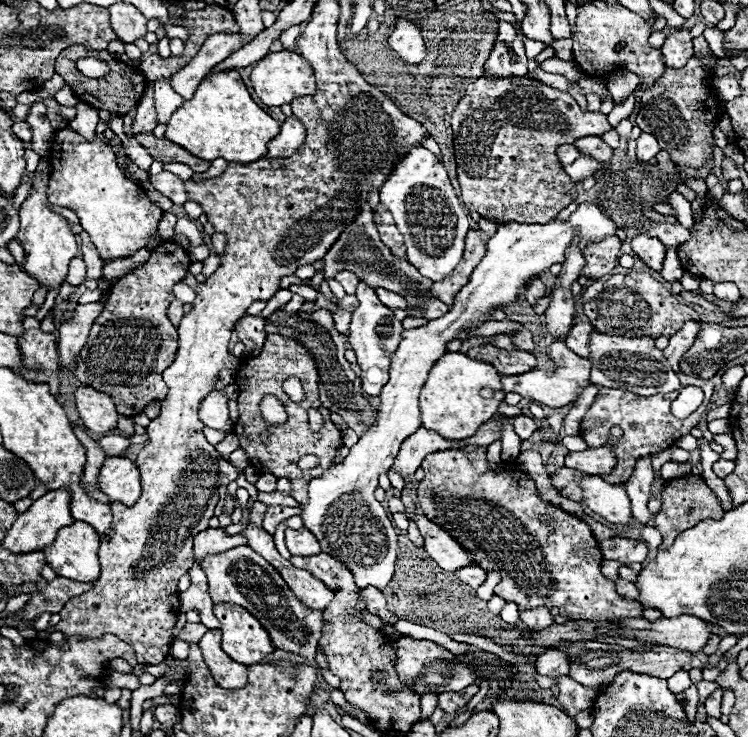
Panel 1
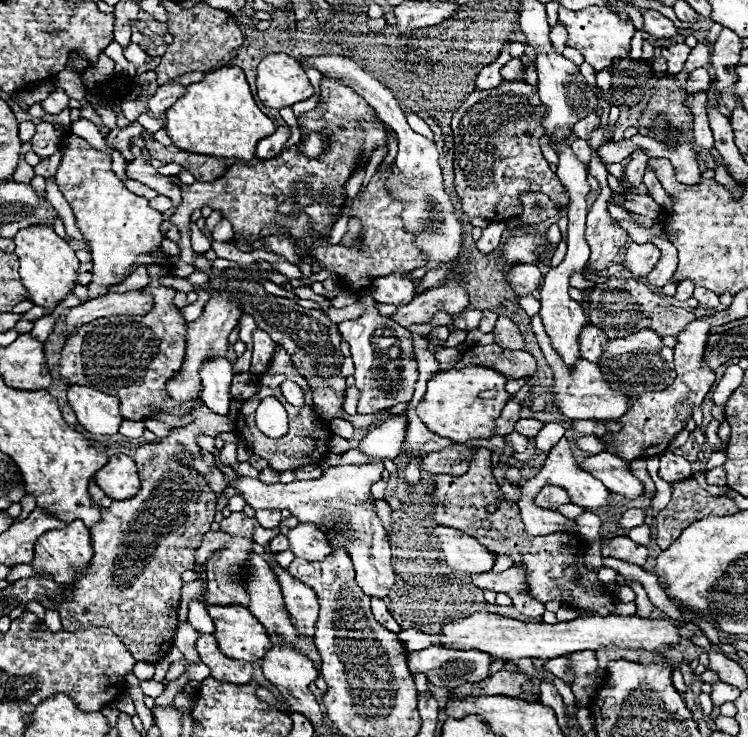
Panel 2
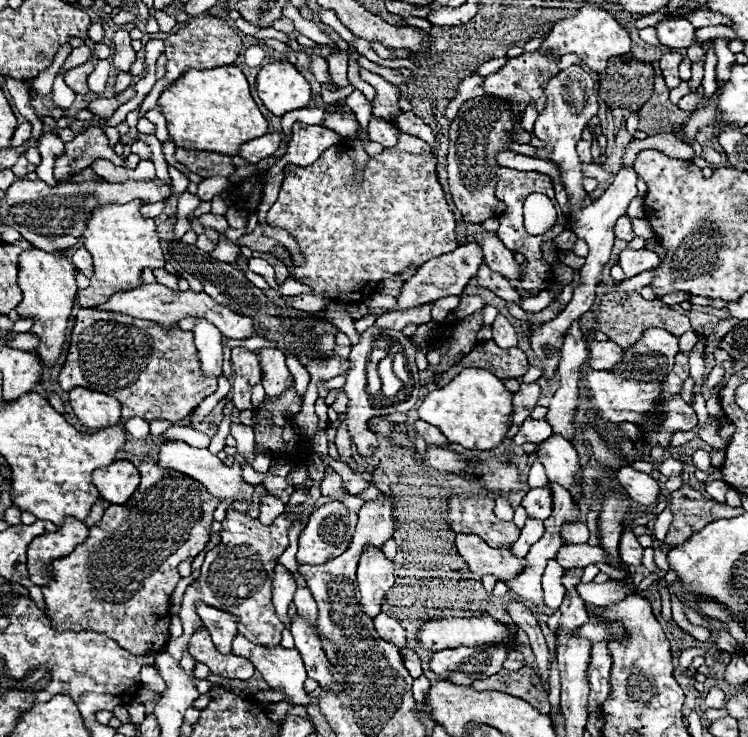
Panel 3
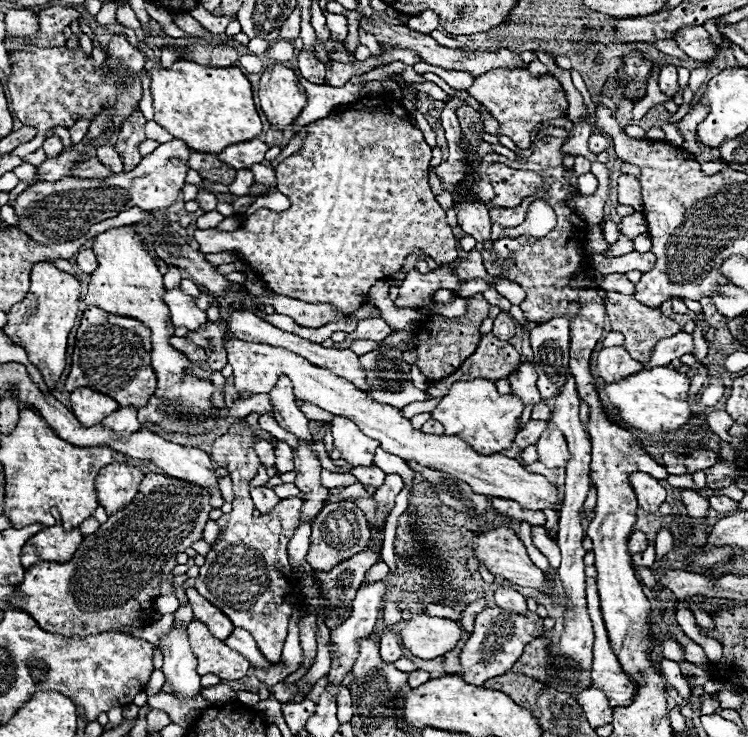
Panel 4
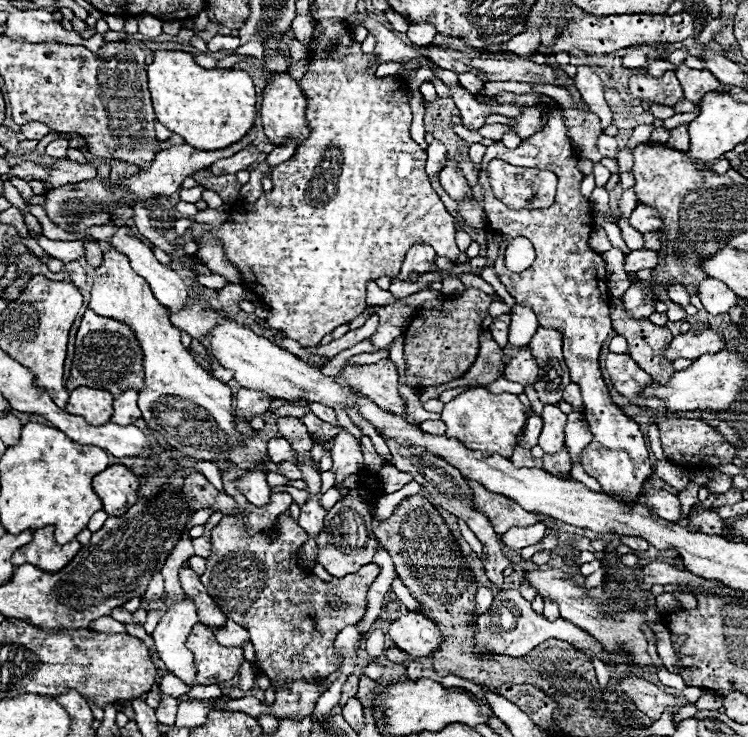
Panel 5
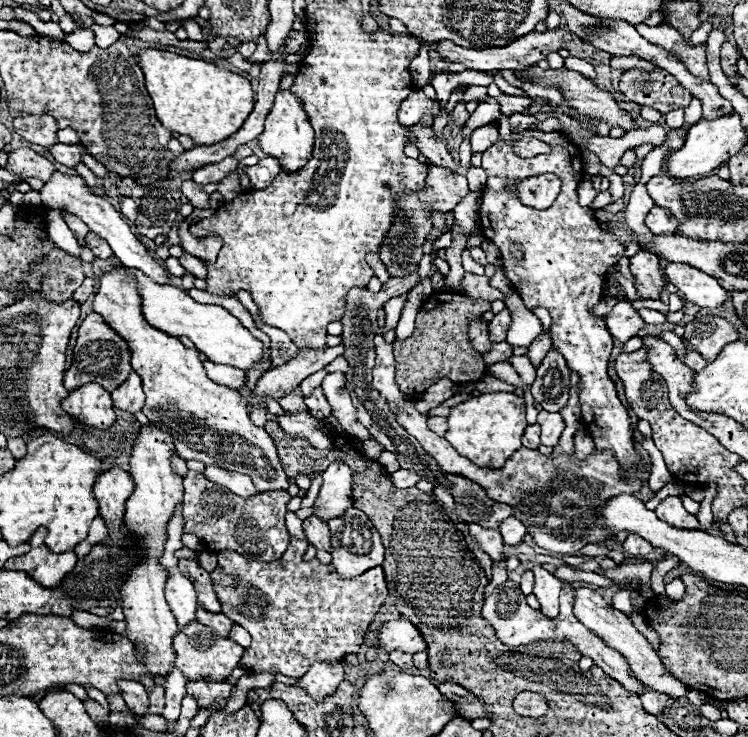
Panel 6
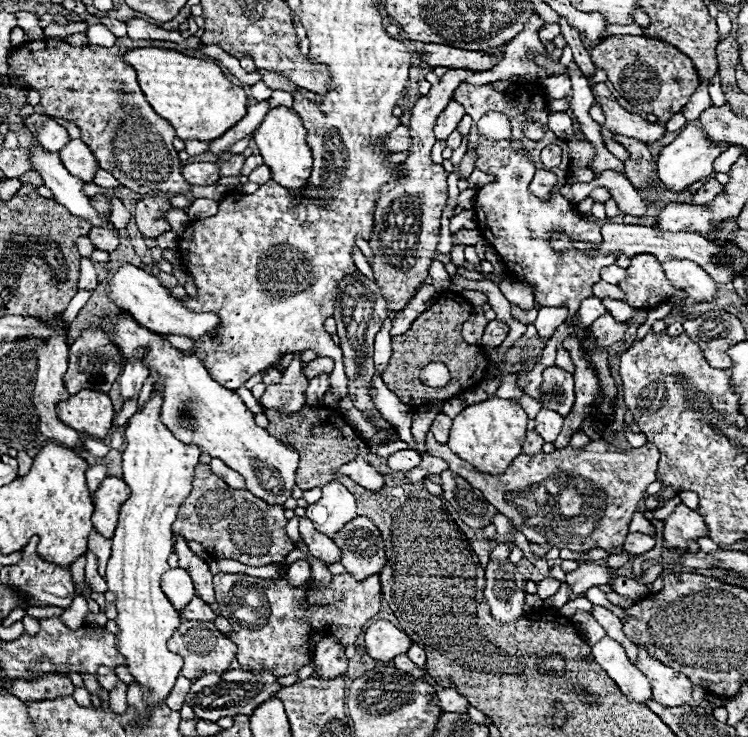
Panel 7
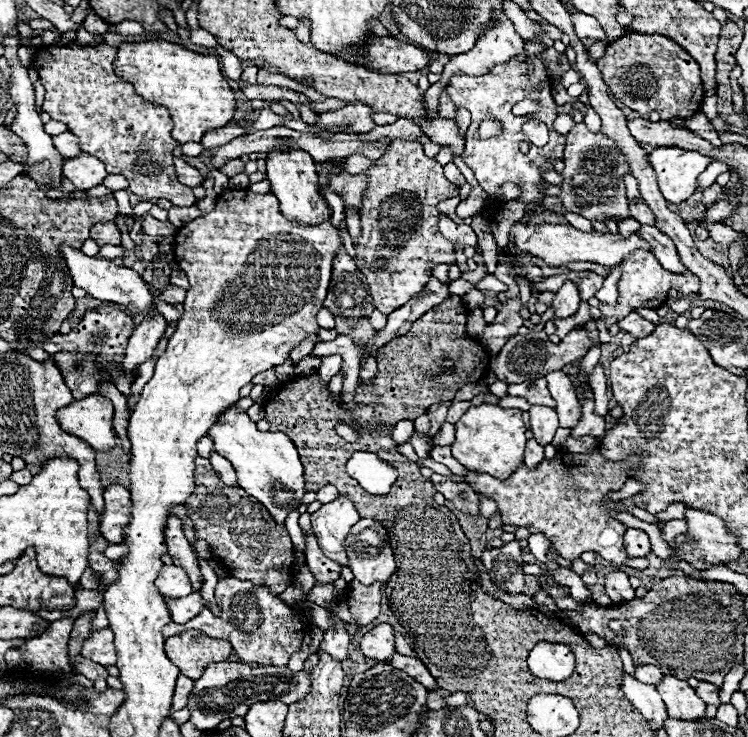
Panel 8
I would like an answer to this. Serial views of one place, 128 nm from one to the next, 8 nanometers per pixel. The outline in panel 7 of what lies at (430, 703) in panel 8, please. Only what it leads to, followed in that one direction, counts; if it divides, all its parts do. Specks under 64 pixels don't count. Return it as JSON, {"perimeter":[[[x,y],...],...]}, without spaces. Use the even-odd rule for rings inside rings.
{"perimeter":[[[444,688],[438,692],[438,706],[442,712],[468,712],[468,700],[454,688]]]}

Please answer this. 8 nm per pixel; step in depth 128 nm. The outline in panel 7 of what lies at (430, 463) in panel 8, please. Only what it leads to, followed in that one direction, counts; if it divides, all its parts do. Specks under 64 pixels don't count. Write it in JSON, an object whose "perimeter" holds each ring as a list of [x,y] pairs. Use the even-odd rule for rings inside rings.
{"perimeter":[[[398,450],[398,452],[394,452],[394,456],[388,456],[388,466],[392,470],[406,472],[406,470],[418,466],[420,460],[422,460],[420,454],[416,454],[414,450]]]}

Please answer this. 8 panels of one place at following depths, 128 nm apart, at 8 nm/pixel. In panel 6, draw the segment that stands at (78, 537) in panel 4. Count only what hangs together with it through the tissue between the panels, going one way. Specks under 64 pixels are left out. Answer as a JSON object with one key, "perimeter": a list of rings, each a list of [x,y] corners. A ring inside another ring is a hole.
{"perimeter":[[[38,528],[32,538],[30,538],[30,546],[32,550],[24,556],[14,556],[4,564],[4,570],[24,570],[30,574],[30,578],[34,578],[38,584],[42,586],[58,586],[62,582],[62,578],[74,568],[76,564],[76,552],[64,552],[64,554],[54,554],[48,550],[48,546],[44,544],[46,538],[46,528]]]}

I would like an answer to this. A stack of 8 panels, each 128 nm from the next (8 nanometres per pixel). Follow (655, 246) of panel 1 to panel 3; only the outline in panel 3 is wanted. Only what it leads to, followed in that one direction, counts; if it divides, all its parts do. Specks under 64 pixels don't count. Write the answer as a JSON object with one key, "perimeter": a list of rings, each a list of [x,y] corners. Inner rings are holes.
{"perimeter":[[[626,248],[626,250],[620,252],[618,264],[624,270],[626,278],[632,278],[632,276],[638,276],[640,272],[656,268],[660,264],[660,258],[658,258],[656,252],[652,252],[648,248],[640,248],[640,250]]]}

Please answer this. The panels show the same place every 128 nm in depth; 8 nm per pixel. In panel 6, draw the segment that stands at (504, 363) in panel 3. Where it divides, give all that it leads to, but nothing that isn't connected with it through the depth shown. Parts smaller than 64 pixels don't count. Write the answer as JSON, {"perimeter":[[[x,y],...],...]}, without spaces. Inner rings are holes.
{"perimeter":[[[474,320],[470,324],[470,342],[474,344],[476,350],[482,350],[482,352],[488,352],[492,348],[492,342],[488,338],[488,322]],[[439,378],[436,384],[432,384],[424,394],[422,398],[416,402],[416,410],[426,414],[428,410],[440,406],[442,402],[453,396],[455,384],[448,378]]]}

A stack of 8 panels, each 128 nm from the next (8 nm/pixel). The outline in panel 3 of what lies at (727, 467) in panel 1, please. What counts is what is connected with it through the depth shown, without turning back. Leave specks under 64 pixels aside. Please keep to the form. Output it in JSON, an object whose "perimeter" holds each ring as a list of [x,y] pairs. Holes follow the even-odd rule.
{"perimeter":[[[710,480],[706,484],[706,494],[718,502],[724,502],[724,496],[726,496],[726,490],[728,490],[728,484],[724,480]]]}

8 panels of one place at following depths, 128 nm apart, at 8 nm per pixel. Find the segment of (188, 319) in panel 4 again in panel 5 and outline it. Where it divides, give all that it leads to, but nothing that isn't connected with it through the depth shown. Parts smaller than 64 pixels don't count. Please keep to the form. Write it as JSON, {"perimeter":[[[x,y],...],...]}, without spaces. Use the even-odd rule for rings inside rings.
{"perimeter":[[[120,228],[108,242],[128,256],[132,268],[138,270],[142,278],[146,278],[160,304],[164,304],[172,312],[180,312],[186,306],[190,298],[186,284],[174,270],[162,266],[154,258],[148,244],[140,242],[136,236],[128,236],[126,228]]]}

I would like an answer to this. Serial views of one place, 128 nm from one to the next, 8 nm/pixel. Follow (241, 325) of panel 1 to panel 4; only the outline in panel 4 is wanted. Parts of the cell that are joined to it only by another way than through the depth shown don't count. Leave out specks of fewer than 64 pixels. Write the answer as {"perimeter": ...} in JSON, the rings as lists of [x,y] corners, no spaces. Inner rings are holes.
{"perimeter":[[[278,378],[274,390],[268,392],[268,398],[274,408],[274,418],[284,430],[292,432],[300,440],[312,440],[312,434],[308,430],[308,418],[296,406],[290,378]]]}

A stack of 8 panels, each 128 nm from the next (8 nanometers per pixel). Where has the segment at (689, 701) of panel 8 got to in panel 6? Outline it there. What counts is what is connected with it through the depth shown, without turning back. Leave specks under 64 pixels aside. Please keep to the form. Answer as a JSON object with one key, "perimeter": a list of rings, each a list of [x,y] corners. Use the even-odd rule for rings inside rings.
{"perimeter":[[[574,588],[574,616],[588,628],[592,630],[598,638],[606,640],[606,646],[610,646],[612,650],[618,650],[626,662],[628,662],[628,668],[630,672],[644,684],[648,686],[650,690],[656,690],[656,692],[662,692],[662,694],[668,694],[670,698],[680,698],[680,696],[686,696],[686,686],[682,682],[678,682],[672,674],[666,672],[664,664],[660,662],[658,654],[652,650],[652,646],[646,642],[646,638],[634,628],[632,620],[622,614],[620,610],[612,608],[610,604],[606,604],[606,600],[596,594],[594,590],[590,588]]]}

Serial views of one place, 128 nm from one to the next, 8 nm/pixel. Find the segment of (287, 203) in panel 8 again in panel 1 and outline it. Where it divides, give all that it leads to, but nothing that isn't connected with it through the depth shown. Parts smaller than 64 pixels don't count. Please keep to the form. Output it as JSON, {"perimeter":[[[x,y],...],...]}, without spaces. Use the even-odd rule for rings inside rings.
{"perimeter":[[[290,50],[270,52],[266,58],[262,58],[256,64],[250,78],[252,78],[252,86],[254,86],[256,94],[268,106],[290,104],[298,96],[310,96],[316,92],[316,80],[314,80],[314,72],[310,68],[310,62],[304,60],[300,54],[294,54]]]}

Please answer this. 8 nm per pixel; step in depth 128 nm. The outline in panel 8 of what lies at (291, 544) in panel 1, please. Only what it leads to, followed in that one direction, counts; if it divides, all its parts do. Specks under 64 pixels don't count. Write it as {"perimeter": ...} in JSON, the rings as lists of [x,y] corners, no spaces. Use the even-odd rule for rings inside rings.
{"perimeter":[[[360,518],[360,522],[348,532],[346,536],[346,554],[348,554],[348,568],[354,572],[354,578],[362,584],[370,586],[372,582],[386,582],[390,574],[394,574],[394,554],[390,548],[388,532],[372,518]]]}

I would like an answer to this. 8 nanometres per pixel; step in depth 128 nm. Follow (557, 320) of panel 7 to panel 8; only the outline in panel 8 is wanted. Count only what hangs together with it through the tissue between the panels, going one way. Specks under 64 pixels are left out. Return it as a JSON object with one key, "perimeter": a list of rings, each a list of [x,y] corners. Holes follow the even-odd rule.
{"perimeter":[[[566,282],[566,284],[556,292],[554,302],[552,302],[554,318],[556,318],[556,320],[560,320],[560,318],[568,318],[568,316],[576,314],[578,304],[580,304],[578,288],[574,286],[574,282]]]}

